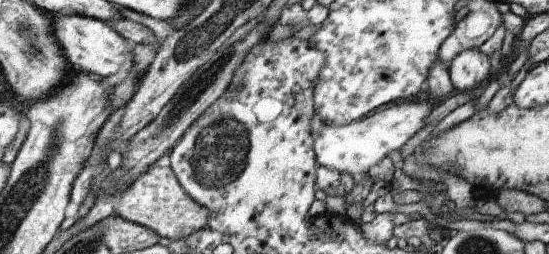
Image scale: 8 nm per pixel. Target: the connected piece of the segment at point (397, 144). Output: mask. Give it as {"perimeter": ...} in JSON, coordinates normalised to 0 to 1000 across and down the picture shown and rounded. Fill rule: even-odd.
{"perimeter":[[[760,390],[725,402],[714,421],[689,429],[685,449],[670,453],[641,480],[638,492],[594,492],[576,524],[576,606],[581,606],[583,650],[597,665],[659,689],[674,657],[689,650],[707,622],[714,594],[729,591],[770,496],[794,413],[763,402]]]}

